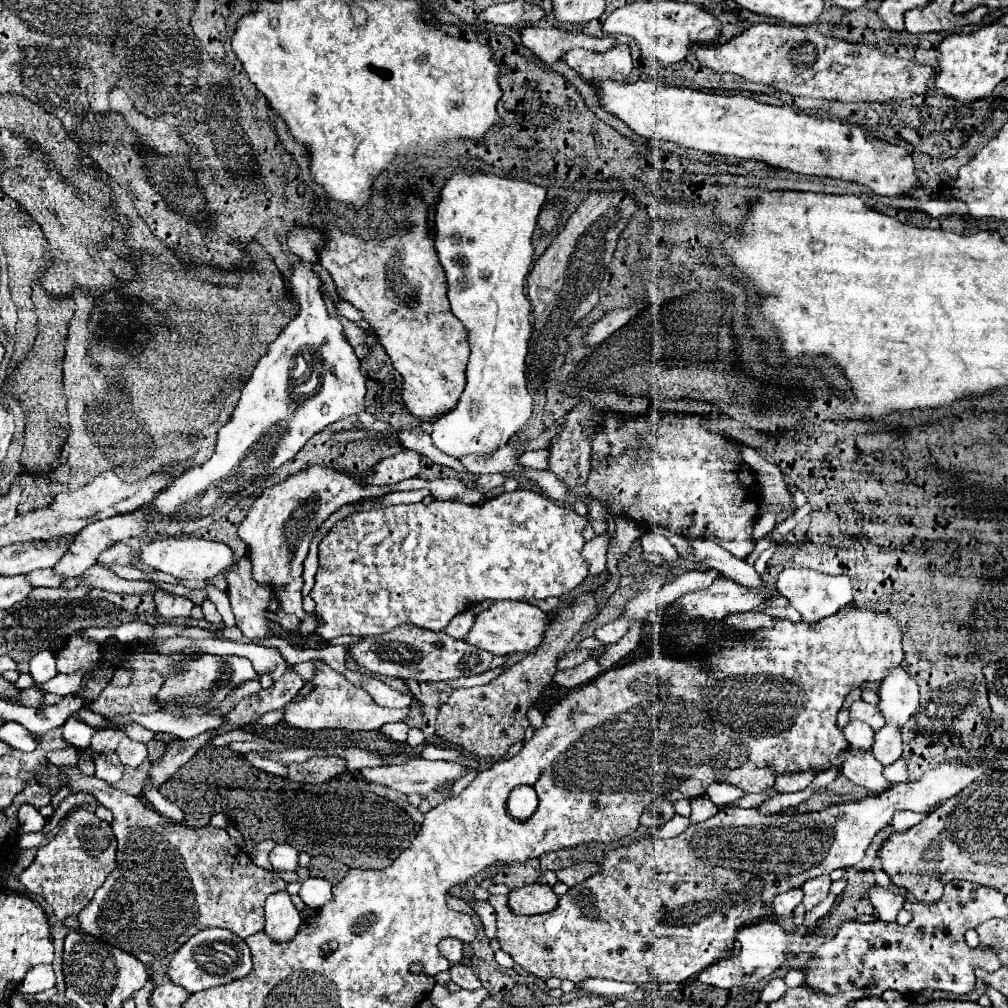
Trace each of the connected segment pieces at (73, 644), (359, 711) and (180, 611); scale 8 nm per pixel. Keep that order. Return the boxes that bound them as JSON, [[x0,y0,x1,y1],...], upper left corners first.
[[56,637,100,673],[284,661,408,731],[154,589,194,619]]

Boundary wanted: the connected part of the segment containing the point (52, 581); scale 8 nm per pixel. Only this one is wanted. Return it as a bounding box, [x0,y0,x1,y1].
[28,569,64,587]

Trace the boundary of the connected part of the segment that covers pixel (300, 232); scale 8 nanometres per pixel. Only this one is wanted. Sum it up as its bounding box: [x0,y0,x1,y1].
[288,227,322,263]

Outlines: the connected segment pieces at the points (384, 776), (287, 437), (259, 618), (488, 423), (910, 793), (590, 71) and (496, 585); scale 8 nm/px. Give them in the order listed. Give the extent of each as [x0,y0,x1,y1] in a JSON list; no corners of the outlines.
[[360,759,464,795],[150,263,391,537],[226,555,272,641],[432,169,546,459],[488,761,994,983],[564,43,632,81],[310,491,588,639]]

